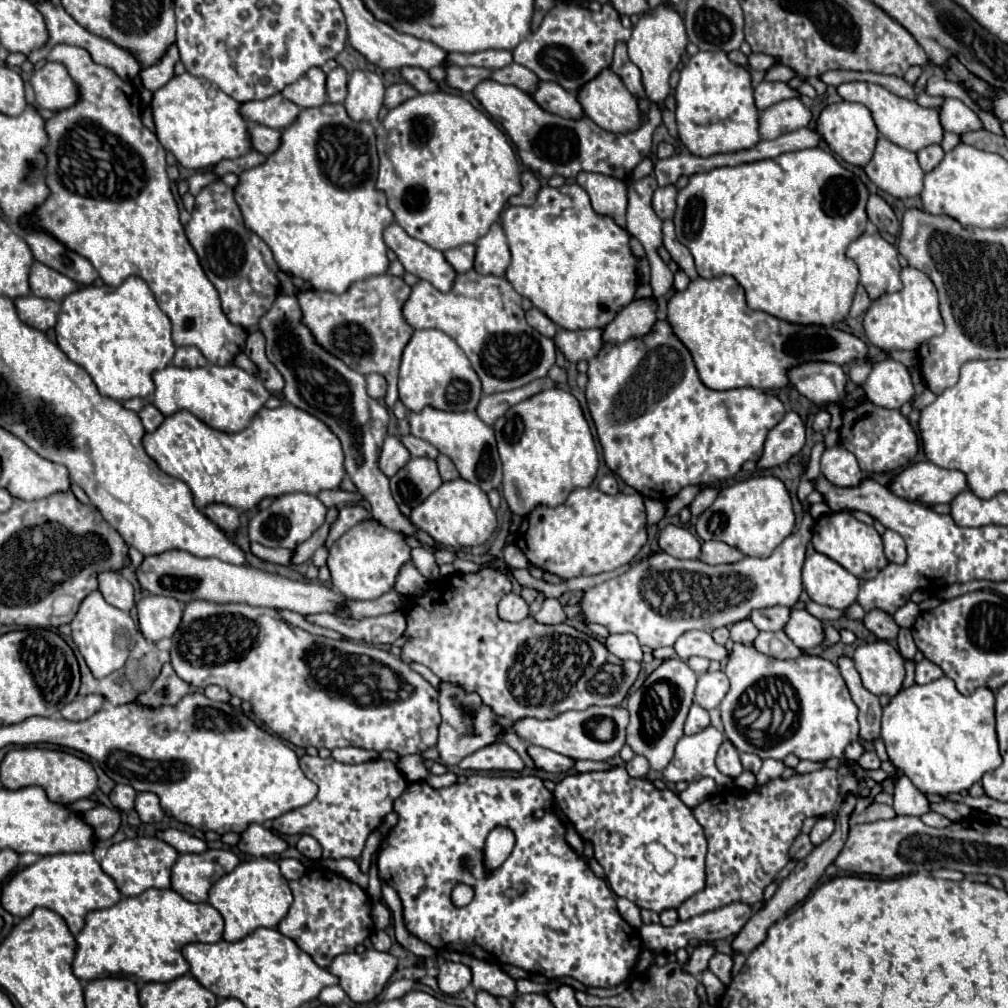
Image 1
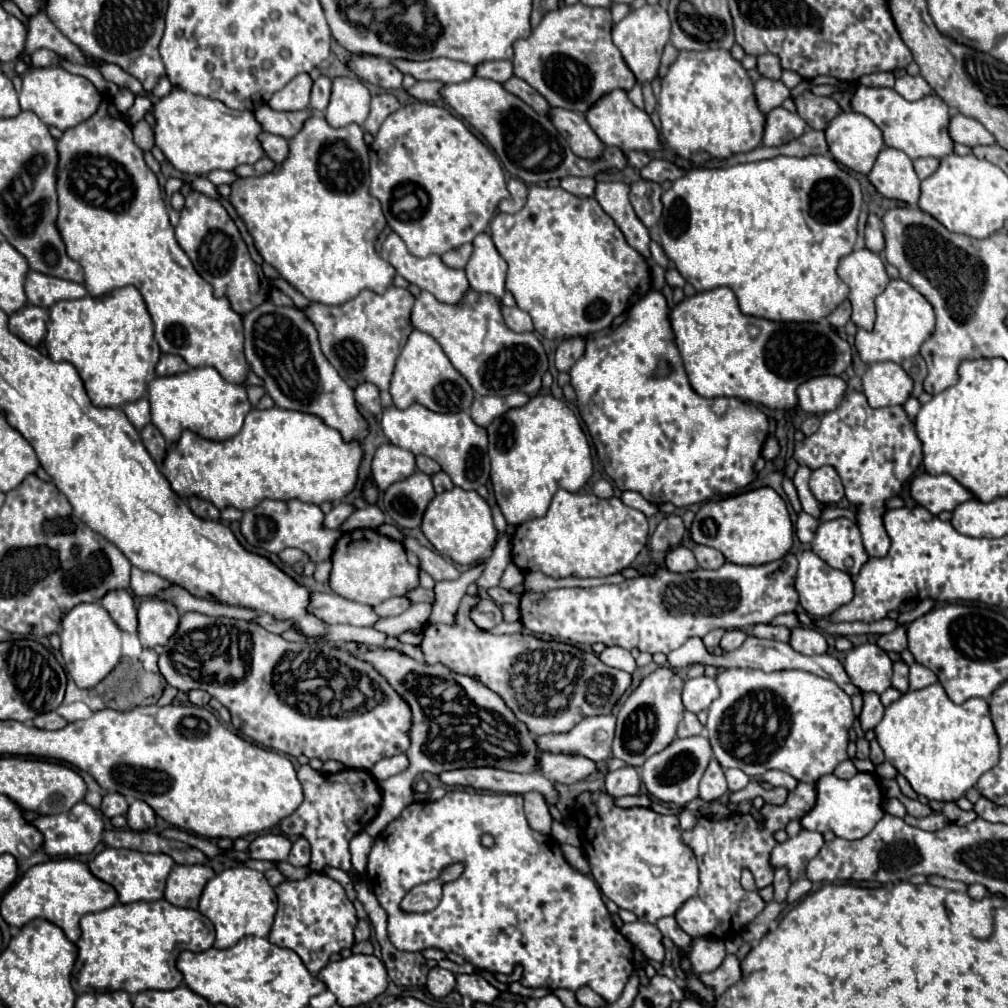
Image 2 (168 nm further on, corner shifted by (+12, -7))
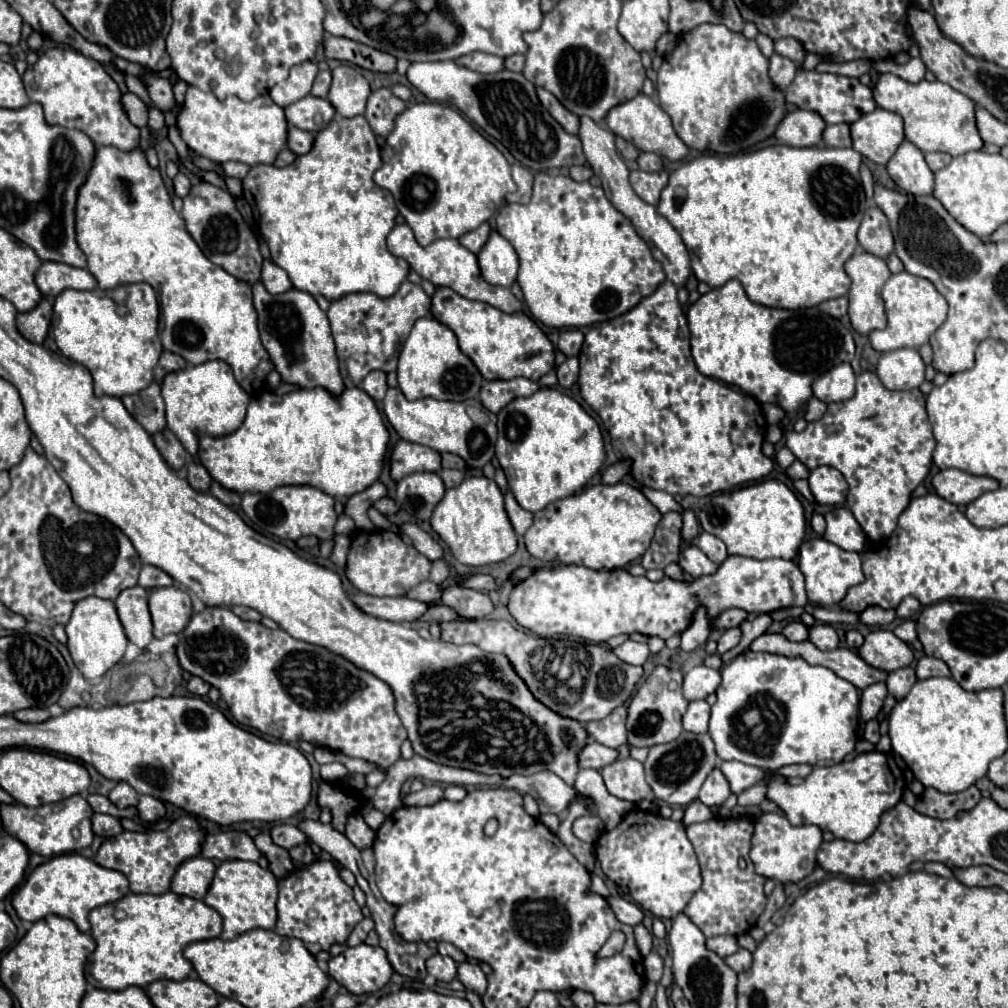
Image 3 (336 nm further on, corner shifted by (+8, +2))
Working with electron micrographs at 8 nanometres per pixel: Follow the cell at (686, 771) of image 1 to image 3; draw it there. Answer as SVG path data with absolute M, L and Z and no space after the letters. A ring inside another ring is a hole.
M682 731L676 741L654 745L648 753L648 759L644 761L646 781L652 787L656 799L668 805L678 805L678 807L686 807L698 797L698 791L704 779L716 765L718 765L718 757L716 757L712 739L706 733L696 735L688 731Z

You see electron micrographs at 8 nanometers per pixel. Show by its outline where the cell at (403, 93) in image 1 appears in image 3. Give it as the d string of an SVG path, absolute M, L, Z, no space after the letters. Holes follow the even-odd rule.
M378 89L368 97L364 117L376 135L386 137L394 129L394 119L404 109L406 109L406 103L394 97L390 89Z

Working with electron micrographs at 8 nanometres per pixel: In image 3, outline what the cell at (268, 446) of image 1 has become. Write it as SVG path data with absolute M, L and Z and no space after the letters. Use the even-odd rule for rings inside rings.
M324 387L298 389L292 393L260 393L248 403L248 413L240 429L224 437L200 437L198 461L214 481L238 493L270 493L280 485L312 485L332 497L352 497L378 481L388 453L390 433L374 399L360 387L344 387L344 395L334 397Z

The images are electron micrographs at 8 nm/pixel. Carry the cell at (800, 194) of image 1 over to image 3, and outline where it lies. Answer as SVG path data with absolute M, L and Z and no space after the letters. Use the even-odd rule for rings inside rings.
M772 145L756 151L741 152L730 156L701 155L670 173L668 185L664 187L664 191L660 195L660 203L658 203L656 211L662 217L666 217L672 223L672 227L680 233L680 237L690 253L692 271L700 281L708 283L710 287L722 287L726 281L738 279L744 285L750 301L766 305L766 307L780 307L780 309L816 307L822 301L846 295L850 291L850 283L852 283L844 271L844 263L854 255L854 251L858 247L856 231L858 231L860 221L862 221L864 211L866 211L866 197L864 197L862 181L852 181L852 177L860 177L860 171L858 171L860 161L856 165L854 151L856 149L832 149L832 147L820 146L798 149L798 147L788 145Z

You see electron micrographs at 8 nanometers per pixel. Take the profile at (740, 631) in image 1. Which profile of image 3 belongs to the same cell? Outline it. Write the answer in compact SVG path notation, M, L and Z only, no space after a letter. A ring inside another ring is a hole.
M738 627L726 629L726 631L722 633L722 637L718 639L718 649L716 649L716 651L722 655L722 653L734 649L738 643L740 643L740 629L738 629Z

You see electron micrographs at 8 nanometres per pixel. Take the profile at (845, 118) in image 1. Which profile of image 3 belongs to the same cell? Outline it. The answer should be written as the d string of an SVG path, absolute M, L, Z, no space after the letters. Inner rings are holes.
M876 109L850 125L854 149L874 163L886 165L902 145L904 123L898 113Z

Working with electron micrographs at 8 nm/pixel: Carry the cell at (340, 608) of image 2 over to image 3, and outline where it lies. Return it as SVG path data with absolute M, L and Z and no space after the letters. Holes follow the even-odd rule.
M356 593L352 601L372 617L398 623L416 621L428 611L428 603L408 597L372 597L366 593Z

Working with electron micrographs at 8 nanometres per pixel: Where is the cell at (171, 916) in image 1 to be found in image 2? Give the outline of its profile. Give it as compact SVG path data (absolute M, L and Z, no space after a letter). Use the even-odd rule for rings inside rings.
M156 900L156 902L132 902L132 904L114 904L108 910L86 914L80 920L80 940L78 958L72 970L72 988L74 992L94 992L94 990L126 990L128 994L138 994L144 990L172 990L182 982L182 974L176 968L176 958L182 950L202 952L212 948L214 944L214 926L198 910L178 908L170 902Z

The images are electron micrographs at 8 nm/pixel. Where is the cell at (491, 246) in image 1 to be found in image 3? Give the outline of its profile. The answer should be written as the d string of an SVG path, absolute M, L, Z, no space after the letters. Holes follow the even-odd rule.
M492 231L488 245L484 245L484 249L478 253L478 263L484 279L490 285L510 287L516 281L520 265L518 255L514 247L498 231Z

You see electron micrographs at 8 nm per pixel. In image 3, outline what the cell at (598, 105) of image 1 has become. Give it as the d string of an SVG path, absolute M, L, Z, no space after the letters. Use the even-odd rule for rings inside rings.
M644 93L636 95L632 101L626 101L622 105L616 105L608 117L606 117L606 125L610 127L612 133L620 135L622 139L626 139L628 143L632 143L634 147L638 147L640 151L652 151L656 155L662 155L670 161L680 161L688 155L688 147L684 145L684 141L676 135L674 127L672 127L672 119L668 113L662 111L662 107L652 99L646 97Z

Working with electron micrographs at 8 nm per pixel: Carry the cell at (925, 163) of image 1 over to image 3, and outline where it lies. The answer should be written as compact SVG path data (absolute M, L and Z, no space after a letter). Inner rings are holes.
M926 153L926 163L932 171L940 171L942 167L946 167L952 161L952 157L948 153Z

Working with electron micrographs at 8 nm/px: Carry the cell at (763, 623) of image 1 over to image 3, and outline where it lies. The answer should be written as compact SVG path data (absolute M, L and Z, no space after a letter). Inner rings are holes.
M790 621L784 627L784 635L790 641L806 641L808 639L808 627L804 623L800 623L800 621Z

